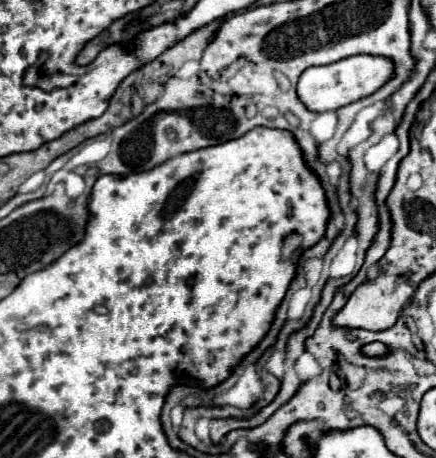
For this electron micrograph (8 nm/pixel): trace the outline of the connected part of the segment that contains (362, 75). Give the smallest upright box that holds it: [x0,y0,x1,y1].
[297,54,395,112]

